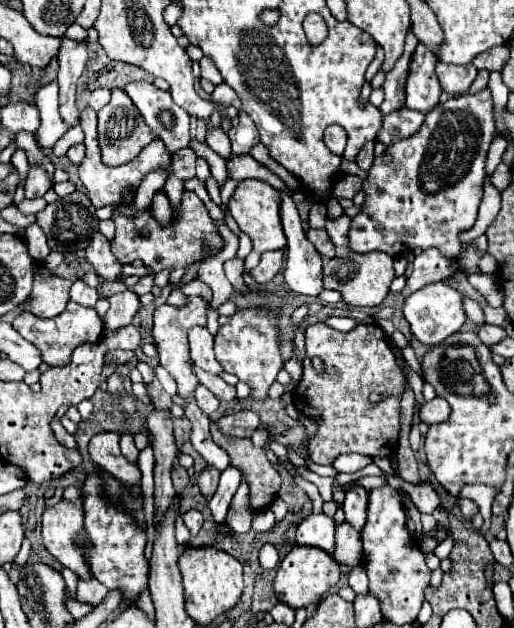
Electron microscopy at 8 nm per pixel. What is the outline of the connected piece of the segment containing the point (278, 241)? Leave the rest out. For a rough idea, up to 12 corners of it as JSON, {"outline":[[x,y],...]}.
{"outline":[[242,180],[228,210],[252,240],[250,272],[266,250],[286,246],[280,194]]}

